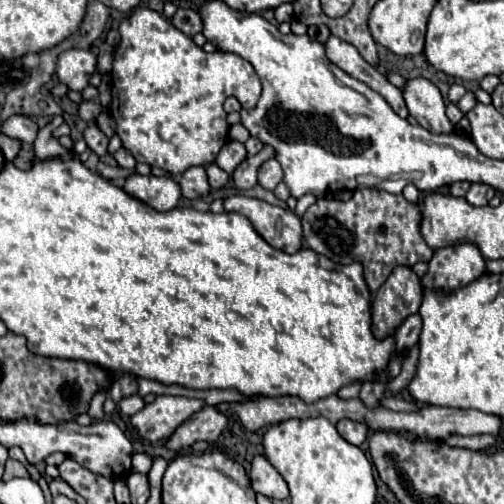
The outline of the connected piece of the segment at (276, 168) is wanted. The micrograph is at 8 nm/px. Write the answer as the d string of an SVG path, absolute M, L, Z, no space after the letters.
M268 159L262 163L262 167L258 169L258 183L264 189L274 189L278 183L282 181L282 167L276 159Z

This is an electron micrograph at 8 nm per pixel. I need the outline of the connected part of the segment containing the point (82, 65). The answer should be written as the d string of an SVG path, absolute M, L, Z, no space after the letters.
M68 49L58 57L56 75L74 91L88 87L90 75L98 71L98 57L84 49Z

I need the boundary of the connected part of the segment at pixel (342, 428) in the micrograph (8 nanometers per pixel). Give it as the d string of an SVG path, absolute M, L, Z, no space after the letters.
M348 419L340 421L340 423L336 425L336 429L338 429L338 433L340 433L348 443L352 443L352 445L362 445L364 439L366 439L366 433L368 433L366 425L354 423L354 421L348 421Z

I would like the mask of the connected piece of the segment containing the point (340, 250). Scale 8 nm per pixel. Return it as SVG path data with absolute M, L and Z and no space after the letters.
M380 189L354 191L348 201L318 199L302 217L308 247L338 265L362 263L370 293L378 291L396 265L414 267L420 261L428 263L432 259L434 251L422 239L420 223L422 211L418 205L408 203L402 195L392 195Z

